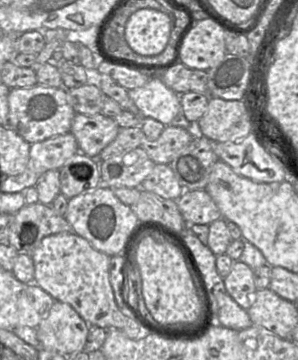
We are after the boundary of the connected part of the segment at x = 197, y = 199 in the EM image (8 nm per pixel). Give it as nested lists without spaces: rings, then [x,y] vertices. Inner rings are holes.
[[[206,189],[185,190],[176,202],[188,225],[209,225],[222,217],[218,206]]]

